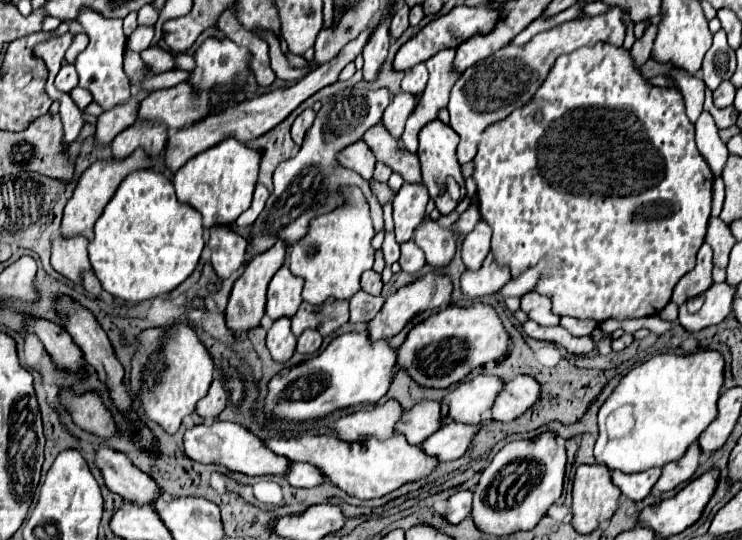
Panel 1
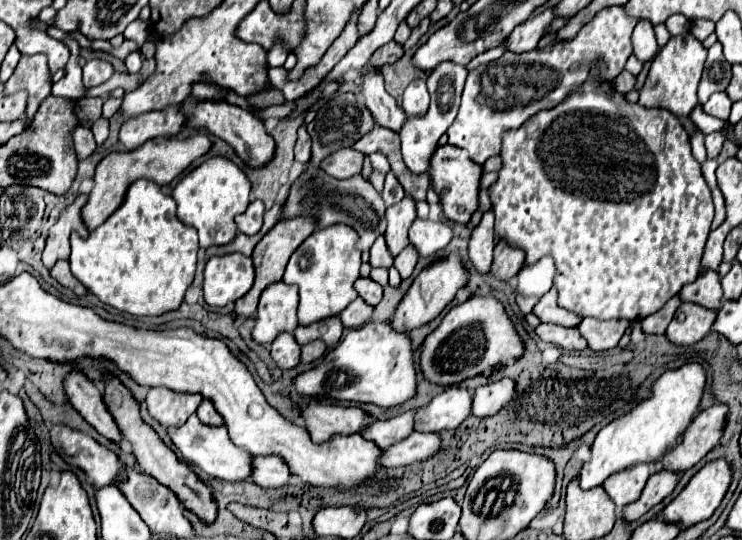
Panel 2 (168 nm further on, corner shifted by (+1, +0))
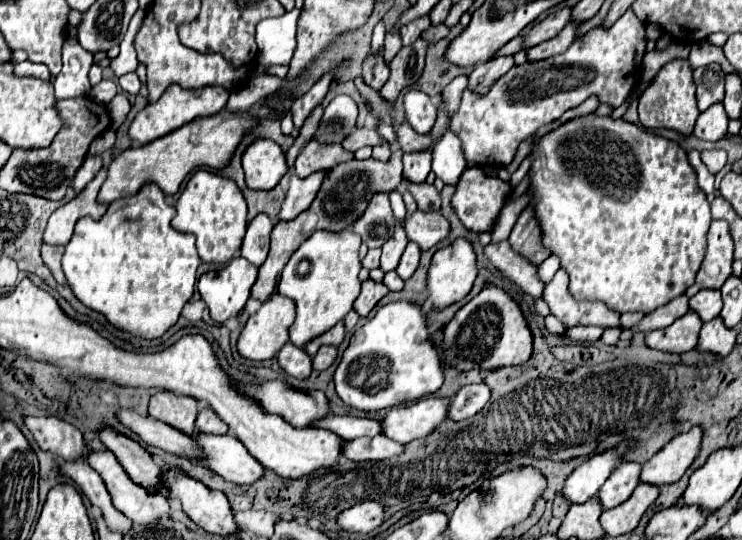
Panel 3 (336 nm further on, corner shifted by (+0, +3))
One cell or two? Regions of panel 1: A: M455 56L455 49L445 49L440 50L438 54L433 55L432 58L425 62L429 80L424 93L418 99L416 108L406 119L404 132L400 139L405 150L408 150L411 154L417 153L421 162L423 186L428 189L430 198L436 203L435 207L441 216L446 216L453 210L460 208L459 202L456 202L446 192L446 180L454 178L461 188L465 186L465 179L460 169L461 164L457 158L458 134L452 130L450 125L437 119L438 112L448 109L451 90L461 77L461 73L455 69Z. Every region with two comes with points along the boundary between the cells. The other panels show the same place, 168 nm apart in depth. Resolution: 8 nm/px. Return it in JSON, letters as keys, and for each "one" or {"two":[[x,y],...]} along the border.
{"A":{"two":[[437,119],[430,121],[419,132],[417,152]]}}

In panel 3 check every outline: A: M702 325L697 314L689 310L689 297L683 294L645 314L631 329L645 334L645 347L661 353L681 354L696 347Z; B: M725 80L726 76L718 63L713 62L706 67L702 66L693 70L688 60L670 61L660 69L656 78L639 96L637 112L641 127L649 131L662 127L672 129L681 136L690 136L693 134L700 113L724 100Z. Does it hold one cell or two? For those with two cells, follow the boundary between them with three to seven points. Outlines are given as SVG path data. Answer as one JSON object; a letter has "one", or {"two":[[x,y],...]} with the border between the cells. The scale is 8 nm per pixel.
{"A":{"two":[[688,309],[683,315],[667,326],[655,328],[644,333]]},"B":{"two":[[693,70],[691,72],[691,80],[695,87],[695,101],[701,111]]}}

